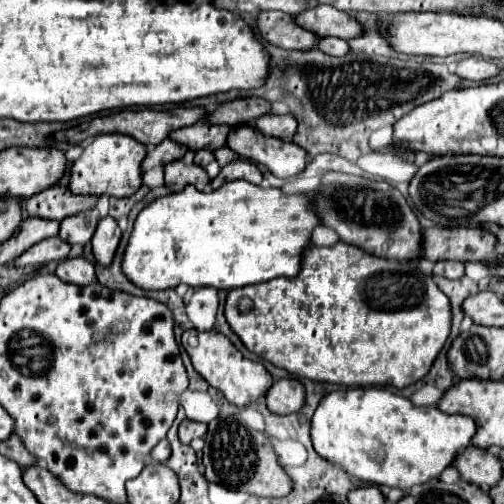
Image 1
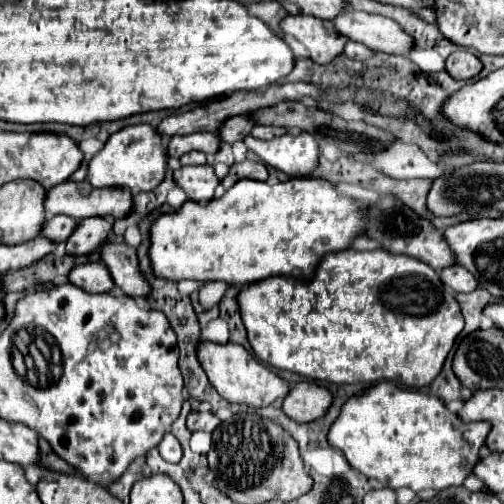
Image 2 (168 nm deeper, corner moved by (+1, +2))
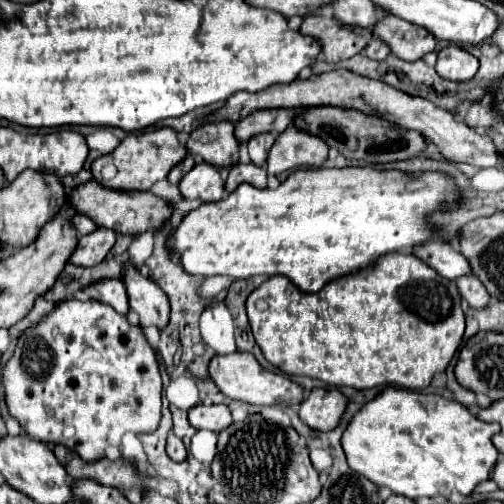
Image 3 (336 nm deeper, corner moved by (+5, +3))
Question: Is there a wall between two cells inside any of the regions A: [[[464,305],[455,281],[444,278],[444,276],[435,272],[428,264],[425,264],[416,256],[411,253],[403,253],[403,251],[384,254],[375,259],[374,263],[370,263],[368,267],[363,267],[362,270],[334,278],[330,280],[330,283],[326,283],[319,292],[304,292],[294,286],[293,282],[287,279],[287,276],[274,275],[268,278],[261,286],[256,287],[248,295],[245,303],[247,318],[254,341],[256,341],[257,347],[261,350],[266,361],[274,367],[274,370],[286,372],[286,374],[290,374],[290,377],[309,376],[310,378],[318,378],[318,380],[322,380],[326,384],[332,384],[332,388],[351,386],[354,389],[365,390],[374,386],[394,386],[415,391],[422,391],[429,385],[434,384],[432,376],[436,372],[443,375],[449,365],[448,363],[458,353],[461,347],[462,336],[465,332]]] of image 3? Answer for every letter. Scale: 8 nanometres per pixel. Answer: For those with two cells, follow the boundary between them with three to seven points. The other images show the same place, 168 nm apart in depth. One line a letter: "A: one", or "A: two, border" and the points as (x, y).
A: one

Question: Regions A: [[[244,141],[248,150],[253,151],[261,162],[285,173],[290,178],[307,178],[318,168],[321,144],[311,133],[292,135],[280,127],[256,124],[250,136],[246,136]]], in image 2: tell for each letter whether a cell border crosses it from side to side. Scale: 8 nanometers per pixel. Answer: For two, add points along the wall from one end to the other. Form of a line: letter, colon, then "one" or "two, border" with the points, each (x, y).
A: two, border (286, 133), (268, 140), (261, 140), (252, 135), (250, 136)

